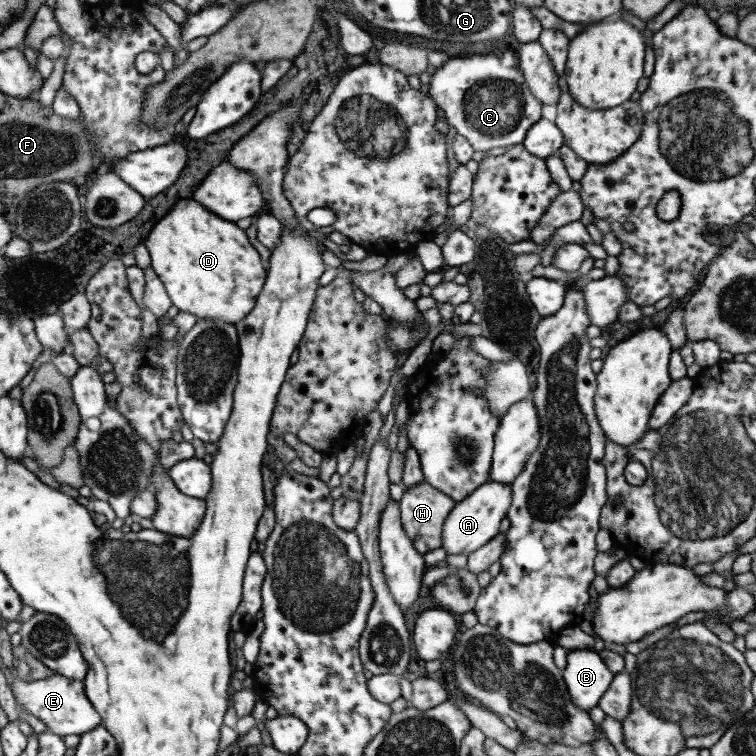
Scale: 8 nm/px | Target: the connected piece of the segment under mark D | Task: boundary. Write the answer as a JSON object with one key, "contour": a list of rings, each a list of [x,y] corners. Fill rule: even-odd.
{"contour":[[[191,197],[175,201],[171,210],[155,223],[142,243],[151,258],[151,270],[162,282],[171,304],[179,311],[199,319],[221,319],[227,323],[237,323],[251,311],[264,284],[266,265],[260,260],[254,244],[247,240],[245,231],[235,223],[229,224],[227,220],[213,216],[201,204],[193,202]]]}

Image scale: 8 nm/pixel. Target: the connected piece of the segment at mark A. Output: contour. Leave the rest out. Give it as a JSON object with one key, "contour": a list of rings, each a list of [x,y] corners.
{"contour":[[[488,481],[475,488],[466,499],[457,502],[449,511],[443,522],[441,532],[441,548],[448,554],[471,554],[473,550],[481,548],[499,533],[501,519],[505,518],[511,503],[509,485]]]}

